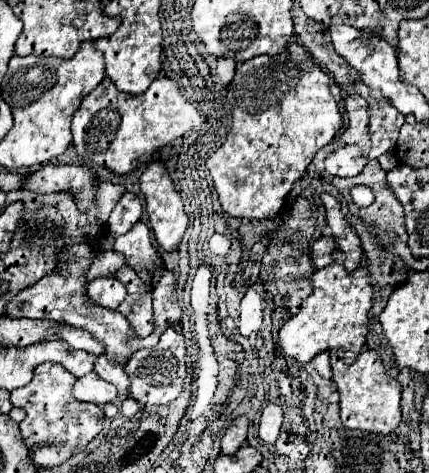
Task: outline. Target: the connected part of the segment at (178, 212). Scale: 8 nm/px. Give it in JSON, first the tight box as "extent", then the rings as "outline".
{"extent":[140,162,188,252],"outline":[[[150,162],[148,168],[144,170],[144,174],[140,176],[140,190],[146,198],[146,214],[148,214],[148,220],[150,220],[150,226],[154,230],[154,236],[156,236],[156,242],[166,250],[166,252],[172,252],[178,248],[184,232],[186,232],[186,226],[188,226],[188,216],[184,212],[184,204],[180,200],[180,194],[176,192],[166,168],[162,162]]]}

